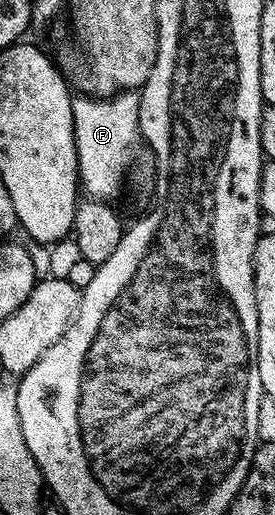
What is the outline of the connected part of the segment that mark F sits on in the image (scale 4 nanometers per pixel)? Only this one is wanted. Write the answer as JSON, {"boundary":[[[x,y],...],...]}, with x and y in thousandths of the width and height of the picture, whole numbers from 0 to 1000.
{"boundary":[[[440,177],[393,192],[353,192],[291,181],[262,194],[262,225],[291,330],[287,361],[302,377],[342,386],[418,388],[451,355],[458,363],[458,342],[487,317],[480,299],[495,293],[495,276],[505,280],[516,270],[505,183]]]}

